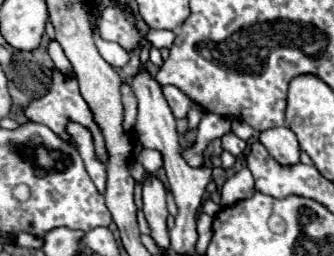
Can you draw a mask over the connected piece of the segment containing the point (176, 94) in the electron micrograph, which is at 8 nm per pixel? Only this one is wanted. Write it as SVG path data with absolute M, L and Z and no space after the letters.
M172 85L162 87L162 91L164 91L164 97L166 97L166 101L168 101L174 117L176 117L176 119L184 119L184 117L188 115L190 107L192 107L192 101L190 101L180 89L176 89L176 87L172 87Z

